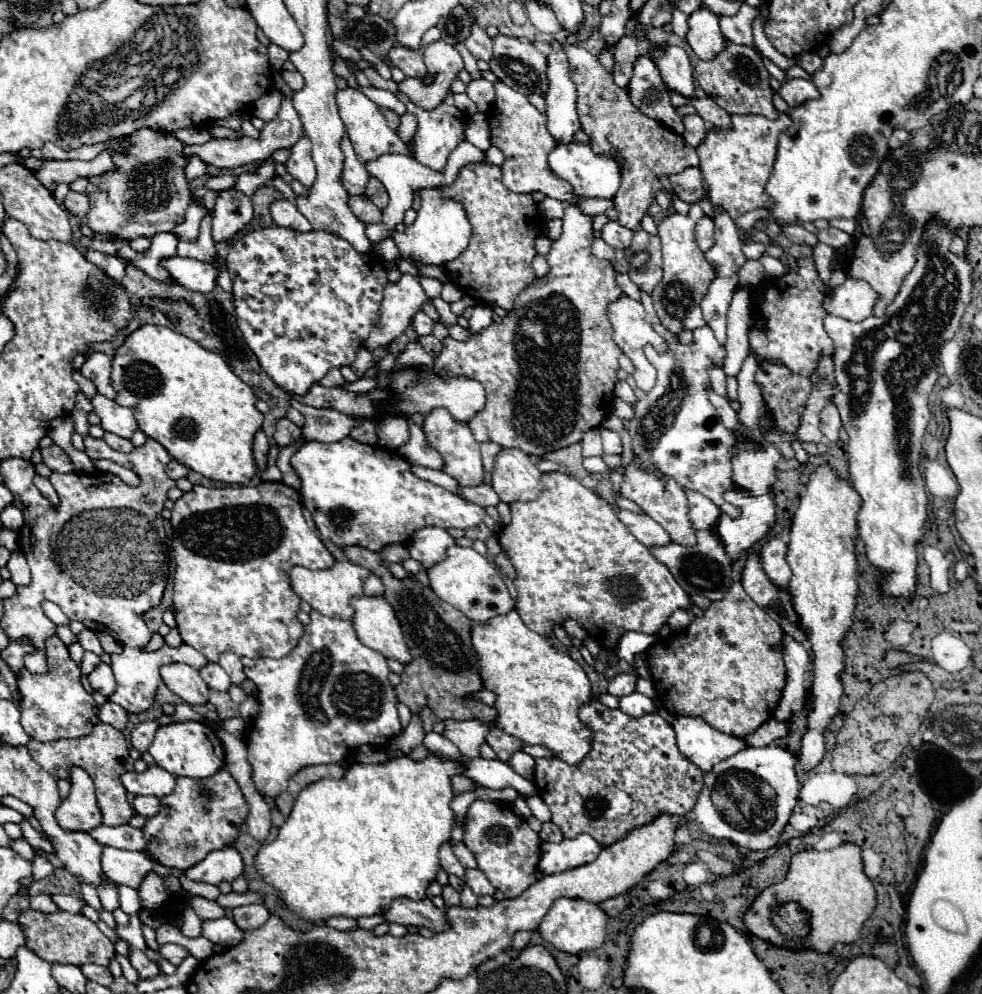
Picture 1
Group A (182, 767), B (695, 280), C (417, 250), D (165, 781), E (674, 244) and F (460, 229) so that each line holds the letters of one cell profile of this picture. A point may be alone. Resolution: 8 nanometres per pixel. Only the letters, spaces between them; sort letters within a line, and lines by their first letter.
A
B E
C F
D

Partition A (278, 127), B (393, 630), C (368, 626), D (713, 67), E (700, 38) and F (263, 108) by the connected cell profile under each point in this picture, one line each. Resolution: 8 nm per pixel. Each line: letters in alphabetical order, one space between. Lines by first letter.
A
B C
D
E
F

